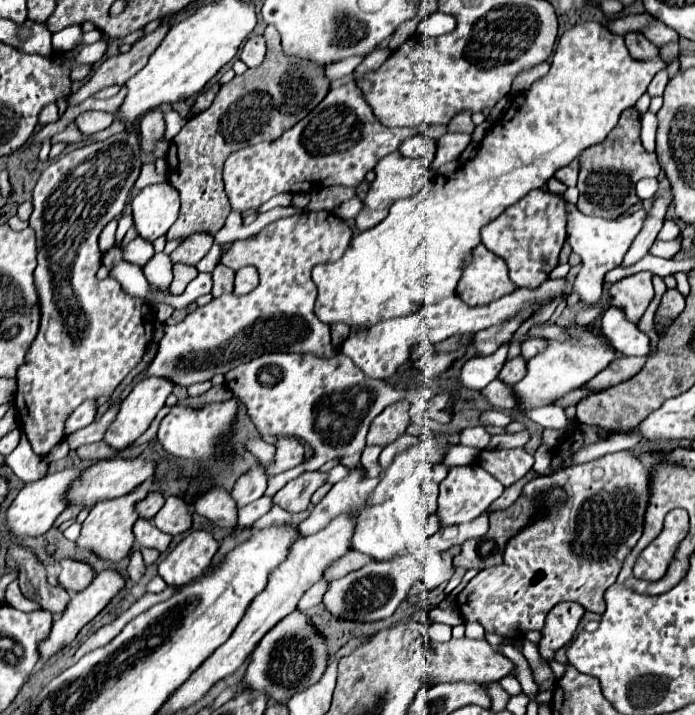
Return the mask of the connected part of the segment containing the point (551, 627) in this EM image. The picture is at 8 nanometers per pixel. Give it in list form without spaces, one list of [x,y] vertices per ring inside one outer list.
[[[559,603],[559,607],[553,607],[549,611],[545,619],[545,627],[541,631],[541,641],[537,645],[539,655],[545,663],[551,663],[555,651],[573,639],[573,633],[583,613],[585,611],[577,607],[577,603]]]

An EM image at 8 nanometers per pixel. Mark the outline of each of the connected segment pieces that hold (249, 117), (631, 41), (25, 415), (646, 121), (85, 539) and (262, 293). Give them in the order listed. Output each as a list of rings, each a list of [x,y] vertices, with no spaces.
[[[267,25],[263,37],[267,43],[265,61],[257,69],[247,69],[243,75],[237,75],[231,83],[223,85],[211,107],[187,119],[185,127],[173,137],[165,157],[167,181],[179,191],[181,209],[167,233],[169,239],[189,237],[193,233],[217,233],[231,213],[223,183],[219,183],[223,159],[239,147],[277,139],[313,111],[329,93],[325,65],[285,55],[279,31],[273,25]]]
[[[633,31],[633,33],[627,33],[625,35],[625,43],[627,43],[627,49],[629,53],[635,57],[635,59],[651,59],[659,53],[659,49],[647,39],[643,37],[641,33]]]
[[[135,131],[117,133],[107,141],[79,147],[53,161],[41,171],[33,191],[33,215],[29,225],[37,233],[39,247],[35,285],[41,301],[41,327],[27,353],[27,363],[19,369],[15,407],[21,417],[21,429],[39,457],[45,457],[65,437],[65,419],[75,411],[75,407],[85,399],[97,399],[103,395],[111,397],[115,393],[117,385],[141,361],[153,335],[155,319],[151,307],[141,297],[125,293],[117,279],[107,277],[105,281],[99,281],[95,277],[101,261],[97,237],[111,219],[121,215],[141,173],[139,153]]]
[[[647,111],[641,121],[643,121],[643,129],[641,129],[643,147],[647,151],[653,151],[655,149],[655,133],[657,133],[657,117],[655,117],[655,113]]]
[[[139,487],[135,491],[131,491],[129,495],[123,495],[123,497],[115,497],[115,499],[105,499],[101,503],[97,503],[89,517],[85,519],[83,523],[83,531],[81,531],[81,537],[77,539],[77,545],[79,547],[85,547],[85,549],[91,549],[95,551],[99,557],[111,561],[111,563],[117,563],[121,561],[123,557],[129,555],[131,547],[133,547],[133,525],[137,521],[137,511],[135,511],[135,505],[145,499],[149,493],[147,487]]]
[[[319,211],[281,217],[257,235],[231,243],[233,247],[229,245],[221,263],[233,269],[253,265],[259,273],[257,289],[241,297],[221,295],[209,305],[191,311],[181,323],[165,325],[165,337],[143,377],[163,377],[179,387],[189,387],[273,351],[331,357],[335,347],[331,345],[329,325],[321,323],[313,311],[317,287],[311,281],[311,269],[317,263],[339,259],[349,241],[351,229],[347,223],[329,211]]]

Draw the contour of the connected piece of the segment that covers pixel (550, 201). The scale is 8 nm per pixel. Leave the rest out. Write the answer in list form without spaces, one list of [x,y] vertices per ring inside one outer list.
[[[545,189],[527,193],[521,201],[507,207],[497,219],[481,229],[483,245],[505,259],[509,279],[515,289],[537,289],[557,267],[561,245],[567,237],[567,209],[561,197]]]

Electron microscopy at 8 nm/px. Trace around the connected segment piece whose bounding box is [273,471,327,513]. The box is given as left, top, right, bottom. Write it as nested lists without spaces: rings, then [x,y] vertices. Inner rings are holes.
[[[313,471],[313,473],[303,473],[301,477],[289,481],[275,497],[273,501],[283,507],[289,513],[299,513],[309,509],[311,505],[311,495],[325,483],[327,475],[321,471]]]

